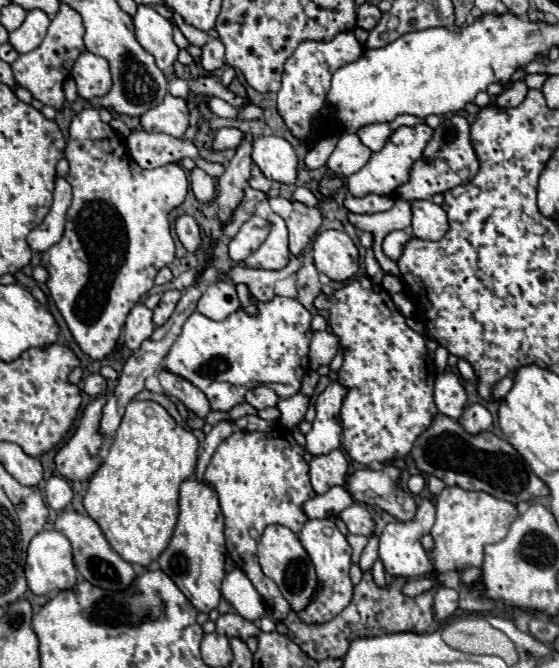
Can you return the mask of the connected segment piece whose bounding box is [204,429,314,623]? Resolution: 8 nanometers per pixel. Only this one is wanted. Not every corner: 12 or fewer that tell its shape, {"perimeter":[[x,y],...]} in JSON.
{"perimeter":[[288,429],[234,431],[204,473],[226,521],[228,555],[266,615],[290,605],[262,573],[256,539],[300,533],[314,495]]}

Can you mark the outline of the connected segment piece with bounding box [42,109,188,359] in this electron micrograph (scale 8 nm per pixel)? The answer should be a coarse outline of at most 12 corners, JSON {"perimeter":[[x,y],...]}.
{"perimeter":[[74,115],[64,237],[42,253],[78,347],[104,359],[176,255],[176,163],[138,167]]}

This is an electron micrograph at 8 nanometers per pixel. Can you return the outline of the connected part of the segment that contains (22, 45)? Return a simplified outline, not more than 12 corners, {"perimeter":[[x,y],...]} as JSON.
{"perimeter":[[28,11],[8,41],[18,53],[28,53],[46,37],[48,15]]}

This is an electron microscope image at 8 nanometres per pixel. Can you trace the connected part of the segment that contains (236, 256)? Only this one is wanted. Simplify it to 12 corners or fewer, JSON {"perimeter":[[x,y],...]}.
{"perimeter":[[252,215],[228,243],[230,259],[244,261],[270,233],[270,223]]}

